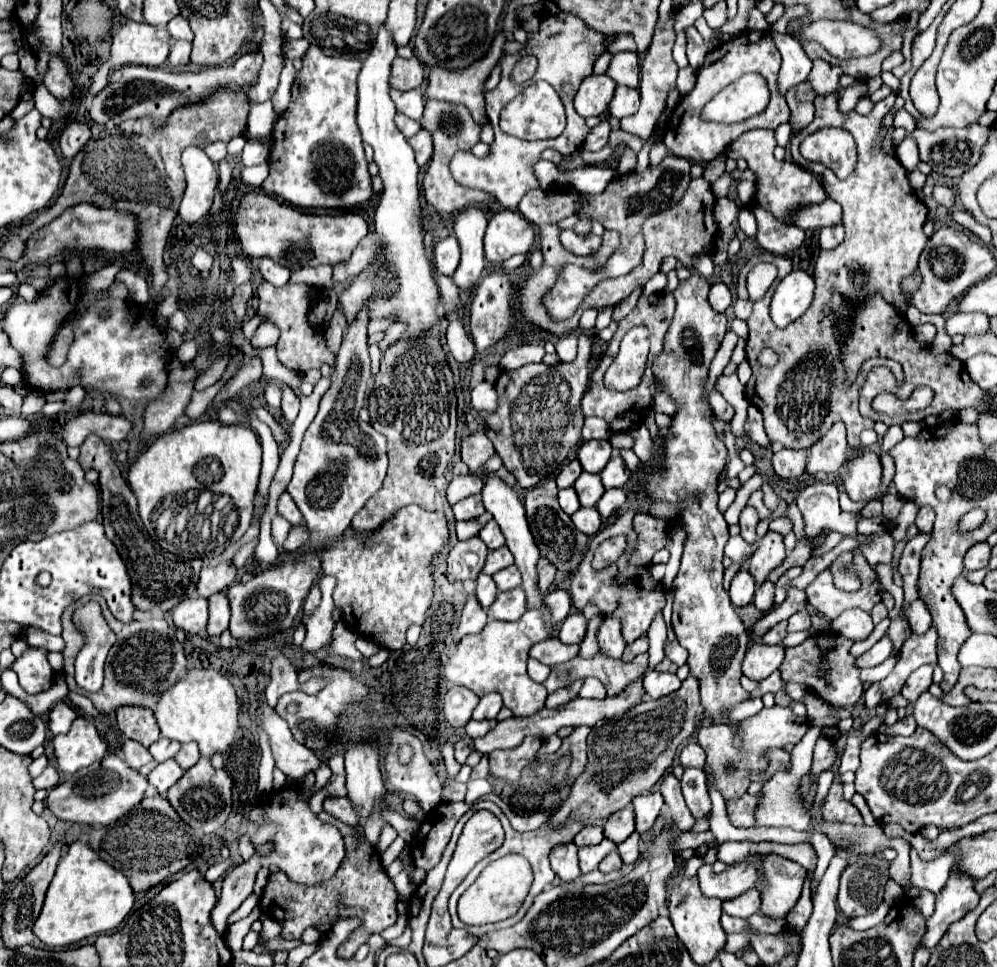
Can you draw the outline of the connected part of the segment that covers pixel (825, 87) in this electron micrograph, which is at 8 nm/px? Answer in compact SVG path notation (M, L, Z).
M814 60L812 72L808 76L808 82L812 84L814 92L820 96L828 96L828 94L836 94L840 92L840 84L838 84L840 76L838 76L838 66L830 66L824 60Z

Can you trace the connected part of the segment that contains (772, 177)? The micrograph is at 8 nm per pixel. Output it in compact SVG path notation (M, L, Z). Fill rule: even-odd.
M756 129L742 134L732 146L730 154L742 156L748 162L748 168L756 172L756 202L768 210L776 220L784 222L792 210L798 206L808 204L820 204L826 200L826 192L820 184L820 180L806 168L794 164L794 162L778 162L774 158L774 148L777 146L775 134L770 129Z

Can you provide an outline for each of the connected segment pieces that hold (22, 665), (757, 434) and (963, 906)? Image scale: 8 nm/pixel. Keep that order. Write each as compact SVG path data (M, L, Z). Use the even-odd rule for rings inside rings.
M30 646L12 664L12 670L18 674L18 680L20 680L20 686L24 688L24 692L38 694L38 692L48 690L54 684L56 672L52 670L46 654L48 654L46 648L32 648Z
M754 404L748 406L748 418L744 422L744 434L752 442L756 442L758 446L762 446L762 448L770 446L770 440L768 440L768 436L764 432L764 424L762 424L762 414L760 414L760 410Z
M952 868L946 886L936 894L936 910L926 922L926 934L922 938L922 946L926 950L934 950L934 946L942 940L948 926L966 916L966 912L974 910L980 894L974 890L974 878Z

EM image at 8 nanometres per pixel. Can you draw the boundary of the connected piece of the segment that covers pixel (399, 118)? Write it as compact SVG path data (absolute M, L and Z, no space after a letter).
M396 114L394 122L396 122L396 128L398 128L406 138L414 136L416 132L420 132L420 122L414 122L414 120L410 120L410 118L402 116L402 114Z

